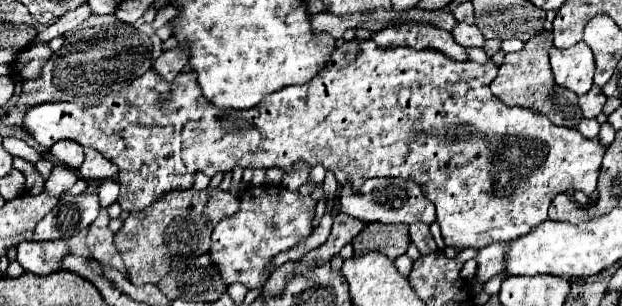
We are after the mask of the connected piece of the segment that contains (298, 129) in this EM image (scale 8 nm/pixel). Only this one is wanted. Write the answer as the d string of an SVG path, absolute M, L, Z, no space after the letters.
M351 40L345 42L343 46L335 48L335 54L331 56L331 62L327 62L327 66L307 84L295 85L283 88L271 96L267 96L263 102L259 102L259 106L251 108L251 110L231 110L231 108L217 108L215 104L207 102L205 96L199 92L199 84L197 84L197 74L195 72L181 72L175 76L173 82L163 80L153 68L147 70L143 76L139 76L135 82L131 82L129 86L125 86L123 90L109 94L107 98L101 100L101 104L95 105L79 105L74 102L55 102L55 104L41 104L41 106L33 106L27 110L25 114L25 130L31 138L35 138L41 146L51 148L55 144L55 140L75 140L81 146L91 146L97 152L101 152L107 160L111 160L117 168L119 168L119 206L123 210L143 210L145 206L149 206L151 202L159 200L165 192L169 190L189 190L193 186L193 178L197 172L207 174L209 178L213 178L215 174L227 174L231 172L235 166L241 168L281 168L283 172L289 172L297 162L305 162L311 168L315 164L323 164L325 170L331 170L339 182L339 186L343 184L351 184L353 188L359 188L367 178L379 178L379 176L399 176L399 178L407 178L413 182L419 182L419 186L423 186L423 194L427 194L427 198L435 204L437 208L437 224L441 226L441 234L447 246L453 248L483 248L477 254L477 262L479 262L479 270L477 270L477 280L479 282L487 282L489 278L493 278L495 274L503 272L505 268L505 256L509 252L509 242L503 240L515 240L527 232L531 232L537 224L547 220L547 208L551 204L551 200L567 190L581 190L585 194L573 194L575 202L579 206L587 206L591 202L591 194L597 188L597 176L601 170L601 158L605 154L605 148L601 148L599 140L593 138L585 138L581 136L575 128L563 128L563 126L555 126L551 120L547 120L543 114L537 114L533 110L527 108L511 108L505 106L489 88L489 84L493 82L493 78L497 76L497 66L495 62L487 62L487 64L477 64L477 62L455 62L451 58L447 58L445 54L437 52L437 50L415 50L409 47L388 47L382 48L375 44L373 40Z

